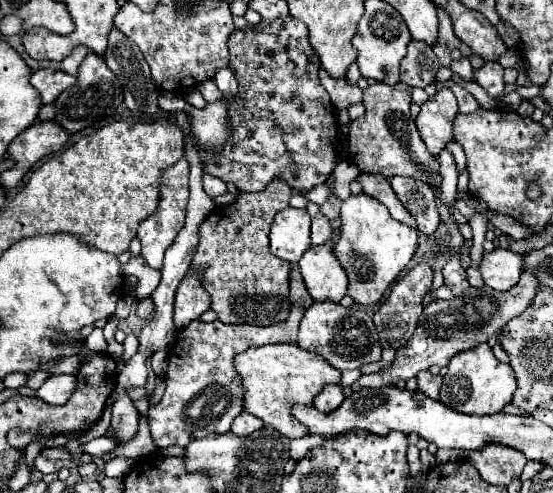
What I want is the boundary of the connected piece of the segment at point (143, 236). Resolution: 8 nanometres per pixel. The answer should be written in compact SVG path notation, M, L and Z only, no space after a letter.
M181 158L179 162L175 162L173 166L169 166L161 172L159 190L161 190L161 198L159 198L157 210L147 220L143 220L143 224L139 226L139 232L137 232L137 236L141 240L141 256L145 258L145 262L149 266L163 266L165 250L171 246L171 242L183 228L185 206L189 200L189 162L185 158Z

